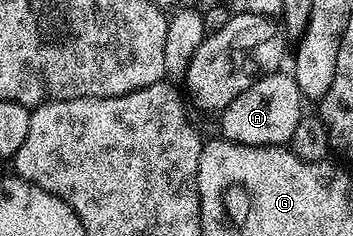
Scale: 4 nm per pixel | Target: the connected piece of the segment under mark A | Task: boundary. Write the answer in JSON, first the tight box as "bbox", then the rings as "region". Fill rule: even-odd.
{"bbox":[219,71,305,146],"region":[[[277,71],[267,74],[263,77],[256,78],[250,88],[242,91],[234,103],[230,103],[219,114],[220,129],[223,140],[233,141],[239,145],[279,145],[287,146],[294,135],[294,127],[298,127],[302,114],[305,112],[305,98],[300,95],[300,88],[296,82],[295,76],[291,72]]]}

